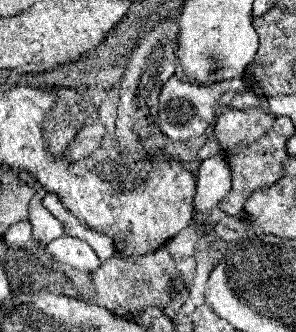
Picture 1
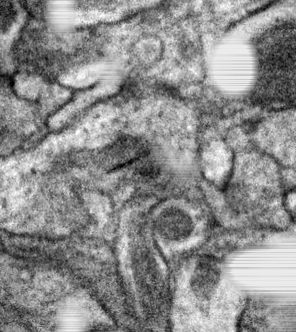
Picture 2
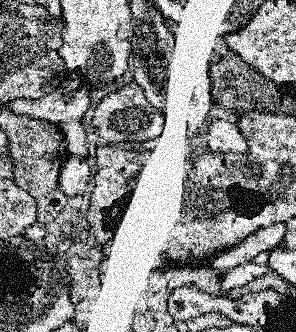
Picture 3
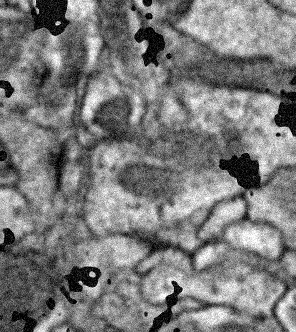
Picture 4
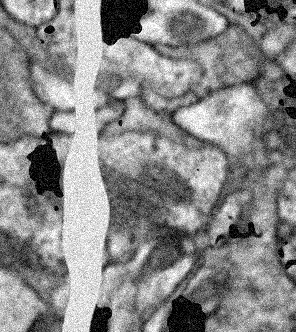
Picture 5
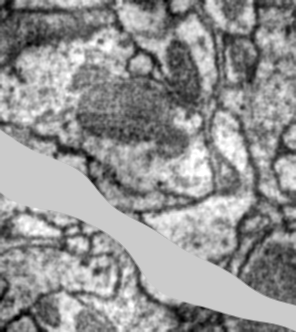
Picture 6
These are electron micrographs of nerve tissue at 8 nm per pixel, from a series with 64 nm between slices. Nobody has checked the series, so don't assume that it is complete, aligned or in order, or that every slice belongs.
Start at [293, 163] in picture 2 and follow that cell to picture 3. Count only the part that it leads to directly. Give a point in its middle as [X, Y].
[2, 209]

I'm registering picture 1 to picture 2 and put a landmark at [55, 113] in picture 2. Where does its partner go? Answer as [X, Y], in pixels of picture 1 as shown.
[50, 210]

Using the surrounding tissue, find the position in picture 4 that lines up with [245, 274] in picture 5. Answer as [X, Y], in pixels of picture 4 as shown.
[31, 122]

